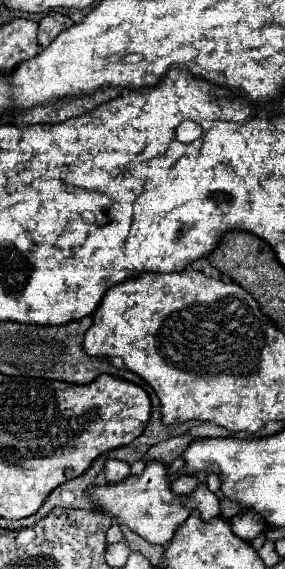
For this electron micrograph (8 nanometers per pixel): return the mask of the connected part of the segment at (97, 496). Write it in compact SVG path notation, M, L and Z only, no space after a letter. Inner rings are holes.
M149 462L141 476L129 476L119 484L103 484L87 488L87 496L91 498L97 512L109 514L117 524L131 528L141 538L153 544L167 544L175 530L189 518L193 508L199 508L203 520L211 520L219 516L219 498L203 484L203 490L195 490L189 496L175 496L167 482L167 468L161 462Z

